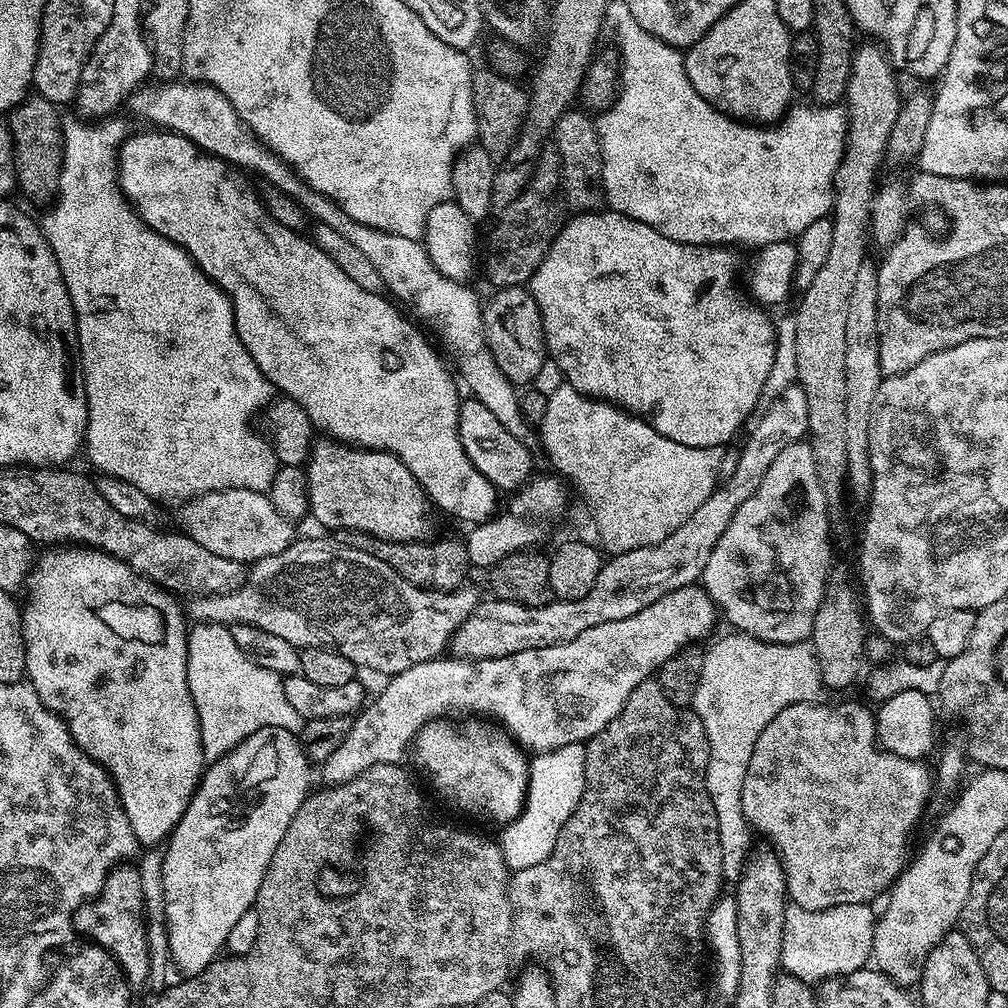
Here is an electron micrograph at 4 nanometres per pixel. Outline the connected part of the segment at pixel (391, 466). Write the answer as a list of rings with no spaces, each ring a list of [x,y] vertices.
[[[331,438],[320,439],[311,445],[306,463],[307,511],[311,518],[313,516],[324,528],[363,532],[395,544],[411,544],[417,540],[429,539],[433,535],[434,505],[428,499],[428,493],[414,478],[414,474],[406,470],[406,466],[397,456],[392,456],[389,452],[373,452],[370,448],[342,444]]]

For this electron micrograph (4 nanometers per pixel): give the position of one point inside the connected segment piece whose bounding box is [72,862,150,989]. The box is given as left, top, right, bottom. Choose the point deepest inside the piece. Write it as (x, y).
(114, 919)

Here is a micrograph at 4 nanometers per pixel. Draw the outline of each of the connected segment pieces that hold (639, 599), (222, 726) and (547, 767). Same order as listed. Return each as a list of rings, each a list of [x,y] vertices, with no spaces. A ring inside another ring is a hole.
[[[792,382],[789,388],[782,389],[773,398],[772,405],[762,412],[759,413],[760,421],[751,425],[752,433],[728,481],[717,486],[710,498],[706,498],[706,502],[702,502],[702,506],[698,506],[698,510],[694,510],[694,514],[690,514],[690,518],[686,518],[678,530],[657,544],[617,552],[605,559],[593,588],[576,601],[553,599],[551,604],[531,608],[495,598],[485,599],[477,604],[466,622],[462,622],[459,630],[452,635],[451,655],[461,660],[502,658],[506,654],[518,654],[522,650],[534,650],[547,644],[562,644],[582,634],[582,630],[590,630],[590,626],[602,626],[602,622],[630,618],[630,614],[646,610],[650,602],[658,602],[658,598],[670,594],[670,590],[696,584],[703,577],[714,546],[718,546],[718,538],[722,538],[726,526],[730,526],[730,518],[734,518],[738,506],[742,506],[742,502],[754,494],[758,482],[770,468],[770,462],[774,462],[774,458],[778,458],[786,446],[799,444],[807,437],[810,406],[806,406],[806,394],[800,389],[799,383]]]
[[[197,623],[195,627],[188,634],[186,678],[196,711],[197,726],[200,728],[201,750],[204,752],[205,761],[222,758],[230,749],[238,746],[238,742],[254,734],[254,730],[262,730],[266,726],[278,726],[282,730],[299,733],[302,721],[294,706],[286,702],[282,677],[270,670],[262,670],[262,666],[254,666],[254,662],[250,662],[250,658],[246,658],[242,650],[238,650],[227,627],[202,623]]]
[[[570,744],[549,752],[538,752],[528,766],[528,793],[524,808],[510,826],[503,829],[504,860],[509,869],[538,866],[554,850],[558,834],[578,806],[585,785],[586,750],[584,744]]]

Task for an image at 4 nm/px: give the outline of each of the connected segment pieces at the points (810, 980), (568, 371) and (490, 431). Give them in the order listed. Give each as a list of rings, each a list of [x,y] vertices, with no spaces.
[[[789,903],[784,915],[780,968],[806,985],[816,986],[831,976],[845,976],[872,960],[872,943],[878,919],[868,904],[843,904],[822,910],[806,910]]]
[[[593,210],[593,211],[591,211],[591,212],[582,212],[582,213],[579,213],[579,214],[576,214],[576,215],[573,215],[573,217],[574,217],[574,218],[573,218],[573,220],[572,220],[572,217],[571,217],[571,219],[569,219],[569,220],[568,220],[568,221],[567,221],[567,223],[565,223],[565,225],[564,225],[564,229],[563,229],[563,230],[562,230],[562,231],[560,231],[560,233],[559,233],[559,234],[558,234],[558,238],[554,238],[554,242],[553,242],[553,243],[552,243],[552,244],[551,244],[551,245],[550,245],[550,247],[549,247],[549,248],[548,248],[548,253],[547,253],[547,254],[546,254],[546,258],[542,258],[542,262],[541,262],[541,263],[540,263],[540,265],[539,265],[539,266],[538,266],[538,270],[537,270],[537,271],[536,271],[536,272],[535,272],[535,274],[533,274],[533,275],[532,275],[532,279],[531,279],[531,281],[530,281],[530,291],[531,291],[531,294],[532,294],[532,297],[533,297],[533,298],[534,298],[534,302],[538,302],[538,310],[539,310],[539,311],[540,311],[540,313],[541,313],[541,314],[542,314],[542,326],[543,326],[543,327],[544,327],[544,346],[545,346],[545,349],[546,349],[546,352],[547,352],[547,355],[548,355],[548,356],[549,356],[549,357],[550,357],[550,359],[551,359],[551,360],[553,360],[553,361],[554,361],[554,362],[556,362],[556,363],[557,363],[557,364],[558,364],[558,370],[560,370],[560,371],[561,371],[561,374],[562,374],[562,376],[563,376],[563,379],[564,379],[564,380],[565,380],[565,381],[566,381],[566,382],[567,382],[567,383],[568,383],[568,385],[570,385],[570,387],[571,387],[571,388],[577,388],[577,390],[578,390],[578,391],[579,391],[579,392],[580,392],[580,393],[581,393],[581,394],[583,394],[583,396],[590,396],[590,397],[592,397],[592,399],[594,399],[594,400],[602,400],[602,401],[605,401],[605,402],[607,402],[607,403],[610,403],[610,404],[615,404],[615,405],[616,405],[616,407],[618,407],[618,408],[622,408],[622,409],[624,409],[624,411],[625,411],[625,412],[630,412],[630,413],[632,413],[632,415],[634,415],[634,416],[638,416],[638,417],[640,417],[640,419],[642,419],[642,420],[645,420],[645,422],[647,422],[647,423],[648,423],[648,425],[649,425],[649,426],[650,426],[650,427],[651,427],[651,428],[653,428],[653,429],[654,429],[654,430],[658,430],[658,434],[662,434],[662,435],[663,435],[663,436],[665,436],[665,437],[666,437],[666,438],[670,438],[670,439],[671,439],[671,440],[673,440],[673,441],[674,441],[674,442],[682,442],[682,446],[694,446],[694,447],[695,447],[695,448],[718,448],[718,449],[723,449],[723,448],[724,448],[724,447],[725,447],[725,445],[724,445],[724,443],[726,443],[726,442],[727,442],[727,440],[728,440],[728,439],[730,439],[730,438],[731,438],[731,436],[732,436],[732,435],[734,435],[734,434],[735,434],[735,432],[736,432],[736,431],[738,431],[738,430],[739,430],[739,428],[740,428],[740,427],[742,427],[742,426],[743,426],[743,424],[744,424],[744,423],[746,423],[746,424],[745,424],[745,425],[747,425],[747,424],[748,424],[748,423],[749,423],[749,420],[748,420],[748,415],[750,415],[750,414],[751,414],[751,412],[752,412],[752,411],[754,411],[754,412],[753,412],[753,413],[755,413],[755,412],[756,412],[756,411],[757,411],[757,408],[756,408],[756,403],[758,403],[758,402],[759,402],[759,400],[760,400],[760,395],[762,395],[762,394],[763,394],[763,392],[764,392],[764,387],[766,387],[766,386],[767,386],[767,384],[768,384],[768,375],[770,375],[770,374],[771,374],[771,372],[772,372],[772,367],[774,367],[774,366],[775,366],[775,364],[776,364],[776,332],[775,332],[775,330],[774,330],[774,329],[772,329],[772,324],[771,324],[771,322],[770,322],[770,321],[768,321],[768,316],[767,316],[767,314],[766,314],[766,313],[764,313],[764,312],[767,312],[767,311],[765,311],[765,309],[764,309],[764,308],[763,308],[763,307],[760,307],[760,306],[757,306],[757,305],[756,305],[756,304],[755,304],[755,303],[752,303],[752,302],[747,302],[747,303],[748,303],[748,304],[743,304],[743,302],[742,302],[742,301],[740,301],[740,300],[739,300],[739,298],[738,298],[738,297],[736,297],[736,292],[735,292],[735,290],[734,290],[734,289],[732,289],[732,287],[734,287],[734,286],[735,286],[735,284],[736,284],[736,256],[735,256],[735,254],[734,254],[734,253],[732,253],[732,252],[735,252],[735,251],[733,251],[733,249],[732,249],[732,248],[731,248],[731,247],[728,247],[728,246],[705,246],[705,245],[703,245],[703,244],[683,244],[683,243],[682,243],[682,242],[674,242],[674,241],[673,241],[673,240],[671,240],[671,239],[670,239],[670,238],[666,238],[666,237],[665,237],[665,236],[663,236],[663,235],[662,235],[662,234],[658,234],[658,230],[654,230],[654,229],[653,229],[653,228],[651,228],[651,227],[650,227],[650,226],[646,226],[646,225],[645,225],[645,224],[643,224],[643,223],[642,223],[642,222],[638,222],[638,221],[637,221],[637,220],[635,220],[635,219],[634,219],[634,218],[630,218],[630,217],[629,217],[629,216],[624,216],[624,215],[622,215],[622,213],[620,213],[620,212],[613,212],[613,211],[611,211],[611,210]]]
[[[461,399],[456,409],[458,414],[456,425],[458,438],[462,442],[462,450],[470,458],[478,474],[482,474],[482,478],[486,478],[493,487],[501,493],[515,493],[523,488],[533,475],[533,449],[518,438],[514,438],[514,434],[510,434],[510,430],[506,430],[506,426],[502,426],[502,422],[498,422],[498,418],[494,418],[494,414],[490,414],[490,410],[486,410],[486,406],[482,406],[480,400],[467,399]]]

